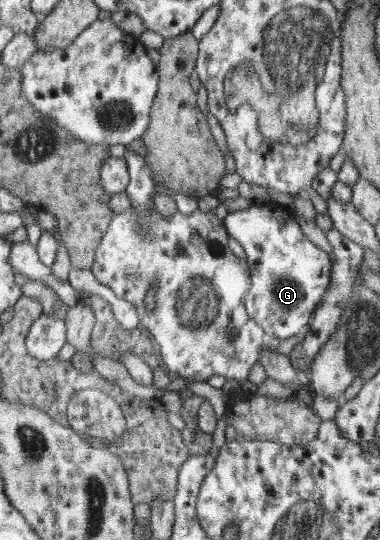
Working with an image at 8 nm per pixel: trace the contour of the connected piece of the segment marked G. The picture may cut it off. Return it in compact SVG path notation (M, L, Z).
M250 205L227 214L223 222L244 249L251 267L253 285L245 299L249 316L265 329L267 338L284 340L303 333L331 284L334 261L330 255L304 235L290 209Z

